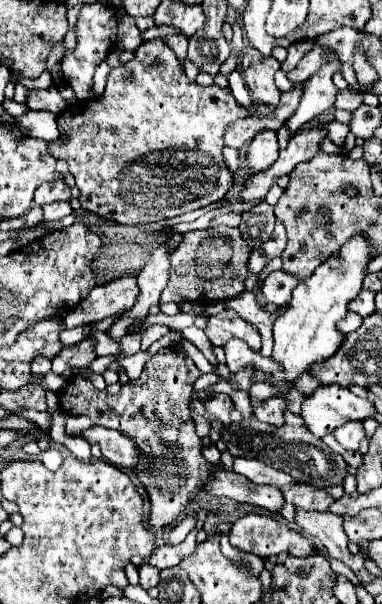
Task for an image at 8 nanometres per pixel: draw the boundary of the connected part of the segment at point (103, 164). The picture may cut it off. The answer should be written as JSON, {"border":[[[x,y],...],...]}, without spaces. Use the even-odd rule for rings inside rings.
{"border":[[[157,38],[143,42],[131,62],[111,70],[103,96],[77,102],[57,116],[59,130],[69,140],[63,144],[51,142],[49,148],[57,160],[69,164],[69,172],[81,190],[79,202],[85,210],[121,224],[157,222],[193,212],[227,194],[233,174],[223,160],[223,130],[245,116],[249,112],[233,98],[229,88],[219,88],[217,84],[199,86],[195,80],[189,80],[175,52]],[[153,60],[159,60],[159,66],[153,66]]]}

